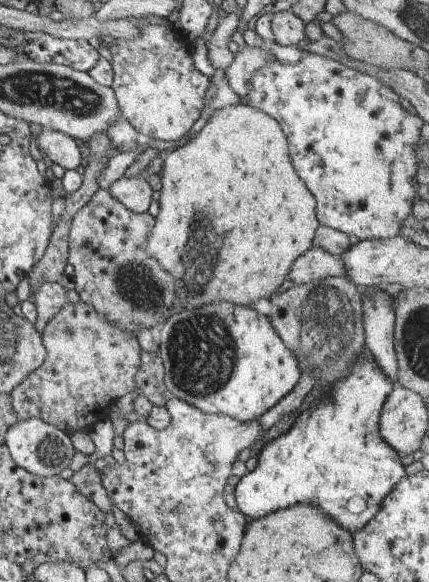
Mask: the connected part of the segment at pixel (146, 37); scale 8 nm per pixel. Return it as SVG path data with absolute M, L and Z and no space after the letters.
M143 24L139 29L141 37L135 40L105 41L112 55L111 63L114 69L114 78L110 88L114 91L115 106L119 107L122 116L138 133L165 141L180 140L201 115L210 78L193 66L190 43L177 29L151 24Z

